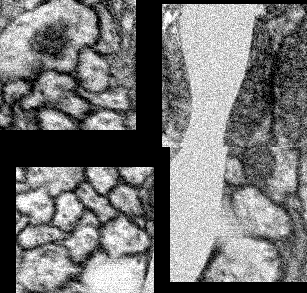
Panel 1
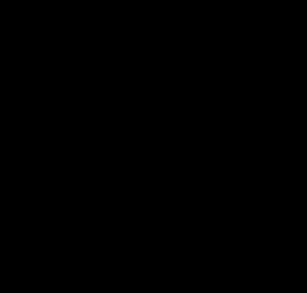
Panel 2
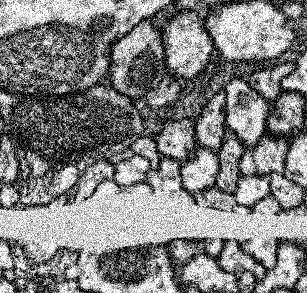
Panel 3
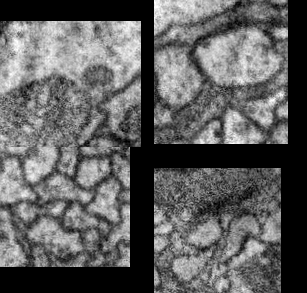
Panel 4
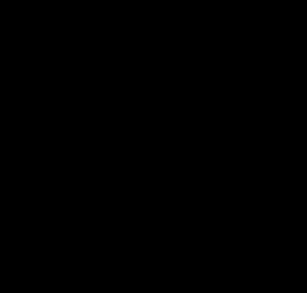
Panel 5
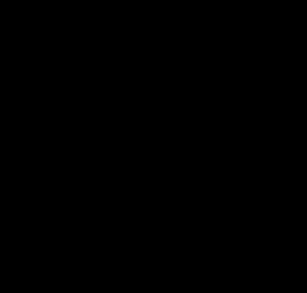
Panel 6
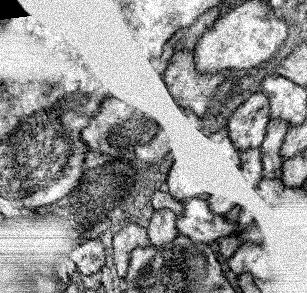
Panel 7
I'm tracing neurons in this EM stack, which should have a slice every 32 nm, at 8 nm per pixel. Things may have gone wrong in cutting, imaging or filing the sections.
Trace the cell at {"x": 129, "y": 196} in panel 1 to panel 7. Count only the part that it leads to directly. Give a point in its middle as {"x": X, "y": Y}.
{"x": 247, "y": 123}

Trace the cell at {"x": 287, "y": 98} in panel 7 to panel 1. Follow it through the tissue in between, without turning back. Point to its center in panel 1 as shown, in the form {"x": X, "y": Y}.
{"x": 125, "y": 236}

